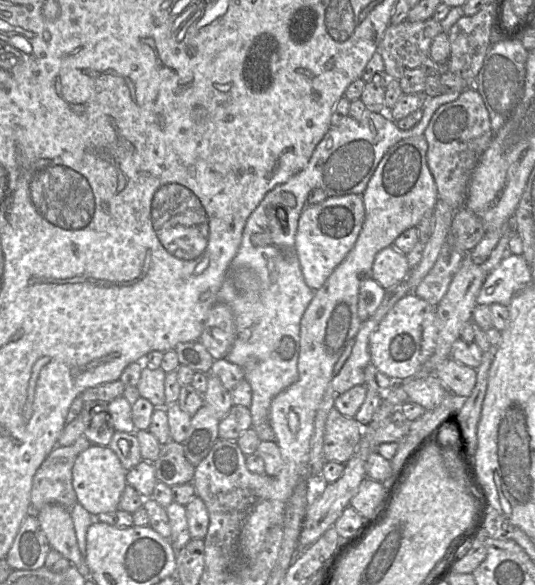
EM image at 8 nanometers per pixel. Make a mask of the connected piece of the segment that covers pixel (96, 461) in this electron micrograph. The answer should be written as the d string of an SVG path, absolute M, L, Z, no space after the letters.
M91 444L81 452L72 468L72 485L80 503L93 517L114 512L127 485L127 470L123 468L116 454L108 446Z

